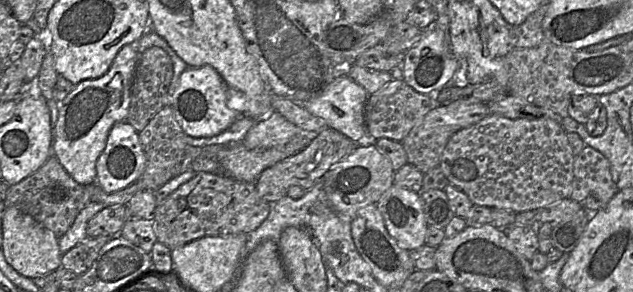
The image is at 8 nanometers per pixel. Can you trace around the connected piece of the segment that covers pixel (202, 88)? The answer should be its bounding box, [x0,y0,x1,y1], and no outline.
[172,66,240,138]

